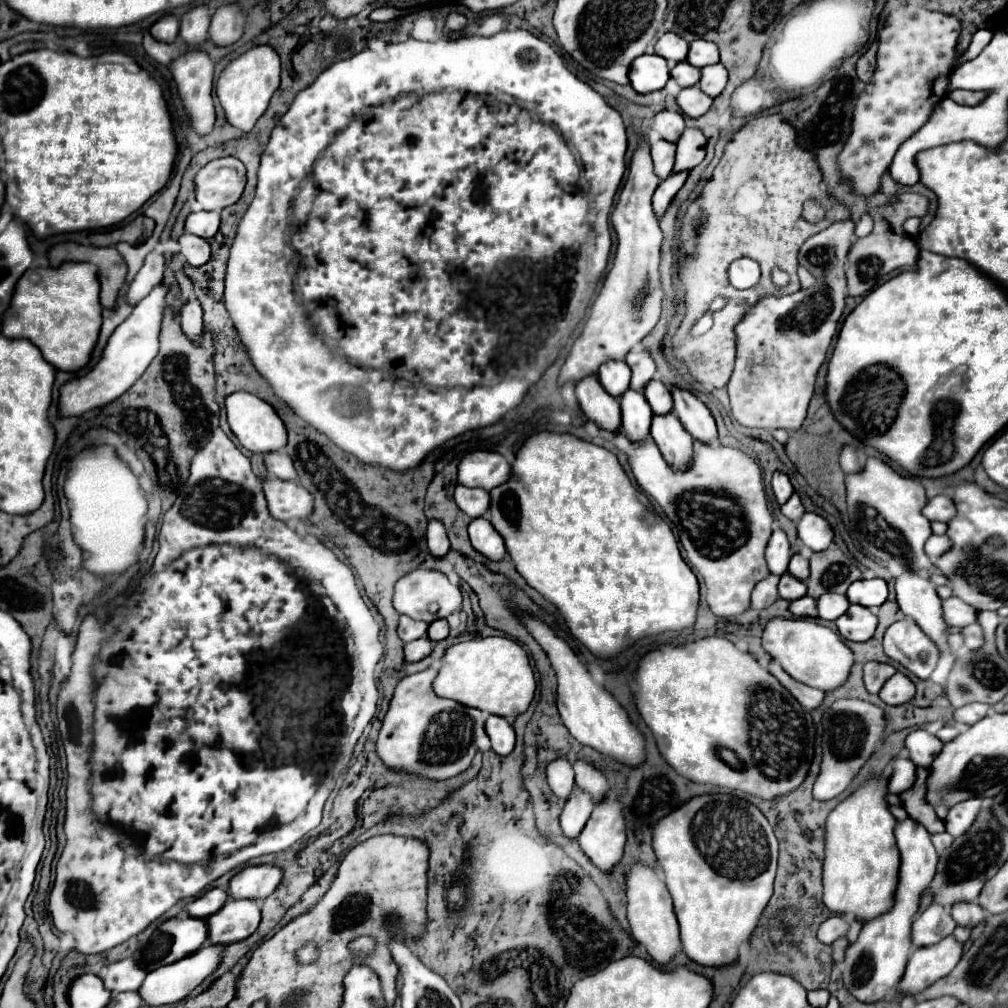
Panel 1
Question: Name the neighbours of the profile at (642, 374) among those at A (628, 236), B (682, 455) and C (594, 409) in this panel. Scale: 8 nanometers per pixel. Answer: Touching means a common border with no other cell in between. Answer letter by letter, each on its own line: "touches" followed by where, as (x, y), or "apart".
A: touches (630, 350)
B: apart
C: apart

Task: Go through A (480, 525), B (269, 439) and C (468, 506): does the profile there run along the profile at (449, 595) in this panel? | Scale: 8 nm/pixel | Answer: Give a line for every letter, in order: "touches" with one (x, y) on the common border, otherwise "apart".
A: apart
B: apart
C: apart

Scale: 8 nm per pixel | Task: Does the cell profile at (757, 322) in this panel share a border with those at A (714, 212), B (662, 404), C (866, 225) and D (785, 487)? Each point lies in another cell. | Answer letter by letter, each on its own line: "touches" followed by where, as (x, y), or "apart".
A: touches (741, 318)
B: apart
C: touches (854, 230)
D: apart

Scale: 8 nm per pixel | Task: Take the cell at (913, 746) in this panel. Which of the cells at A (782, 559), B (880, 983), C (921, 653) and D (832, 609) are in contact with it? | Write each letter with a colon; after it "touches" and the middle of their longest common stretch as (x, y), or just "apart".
A: apart
B: apart
C: apart
D: apart

